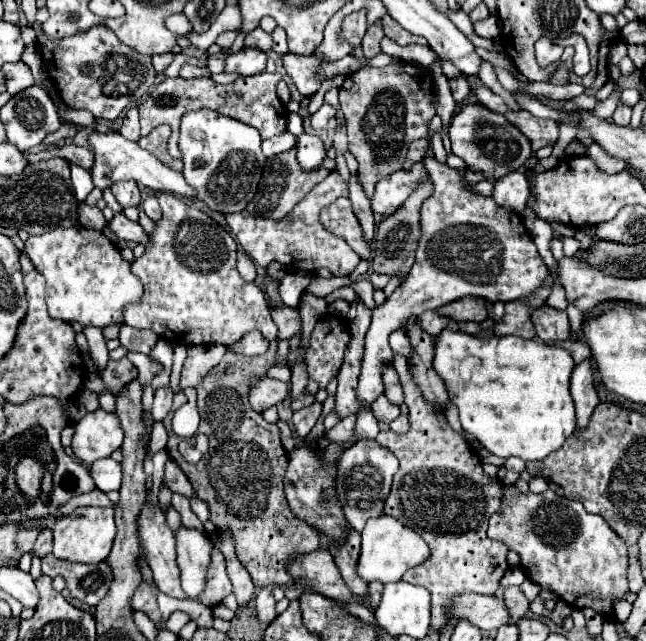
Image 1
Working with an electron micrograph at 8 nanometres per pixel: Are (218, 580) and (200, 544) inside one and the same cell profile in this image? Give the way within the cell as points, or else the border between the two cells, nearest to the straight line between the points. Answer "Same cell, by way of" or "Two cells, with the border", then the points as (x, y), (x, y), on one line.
Two cells, with the border (198, 601), (198, 597), (201, 597), (201, 594), (206, 590), (208, 580), (207, 570), (209, 569), (211, 554), (214, 550), (214, 547)

